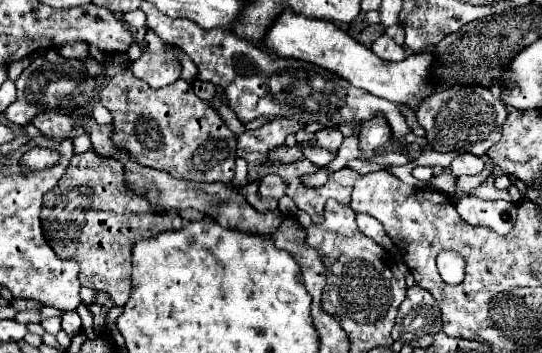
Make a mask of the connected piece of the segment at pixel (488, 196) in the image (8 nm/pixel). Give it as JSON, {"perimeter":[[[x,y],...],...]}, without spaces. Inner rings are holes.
{"perimeter":[[[489,176],[485,182],[483,182],[483,186],[481,188],[477,188],[475,192],[473,192],[477,198],[481,198],[481,200],[505,200],[508,202],[513,202],[513,198],[511,198],[511,194],[509,194],[509,190],[497,190],[494,186],[494,179],[492,176]]]}

